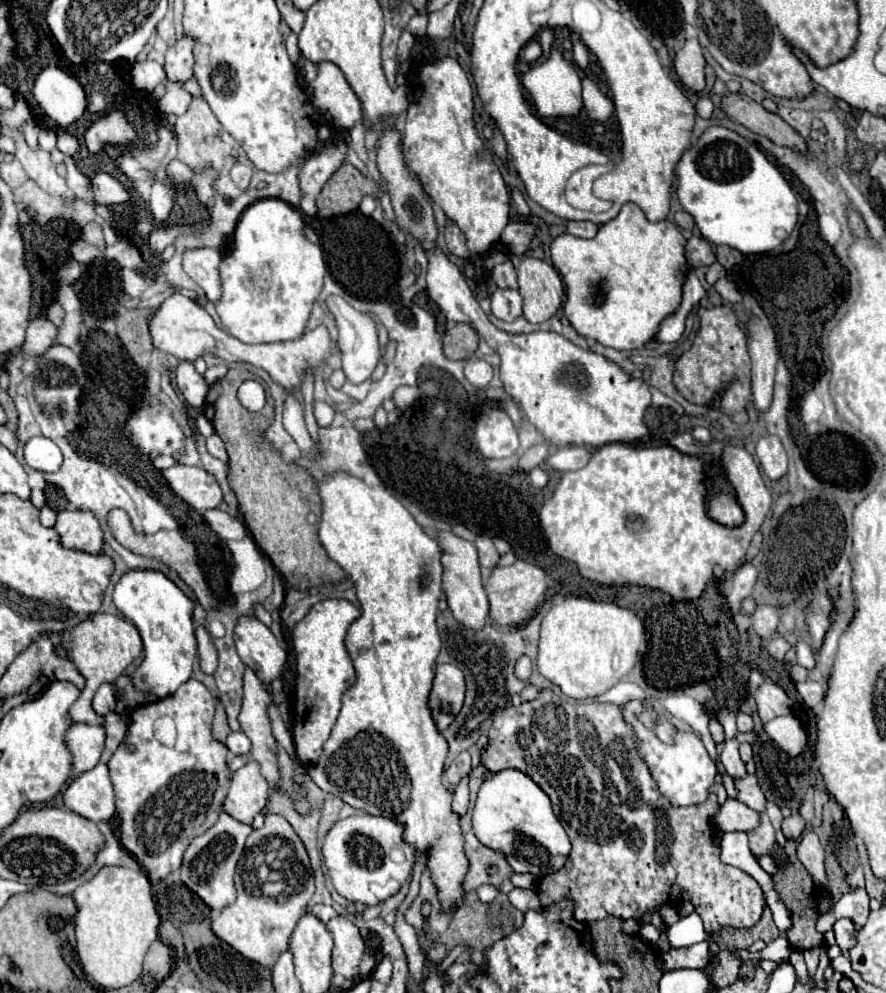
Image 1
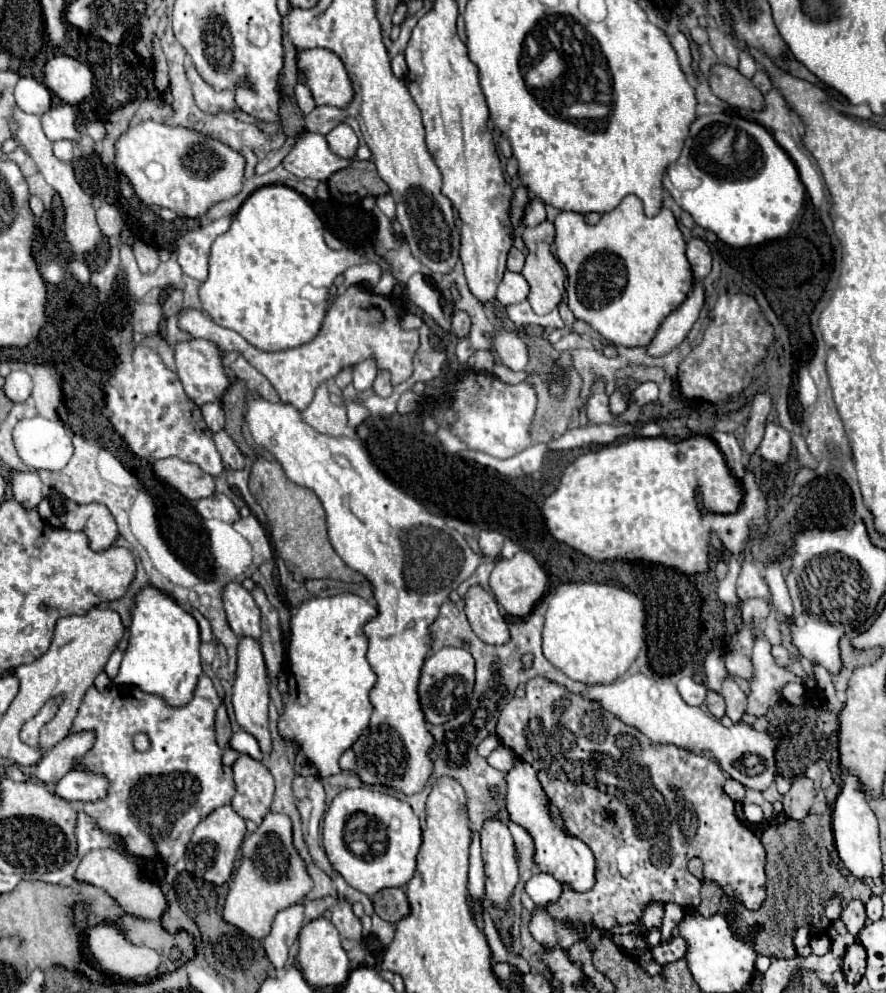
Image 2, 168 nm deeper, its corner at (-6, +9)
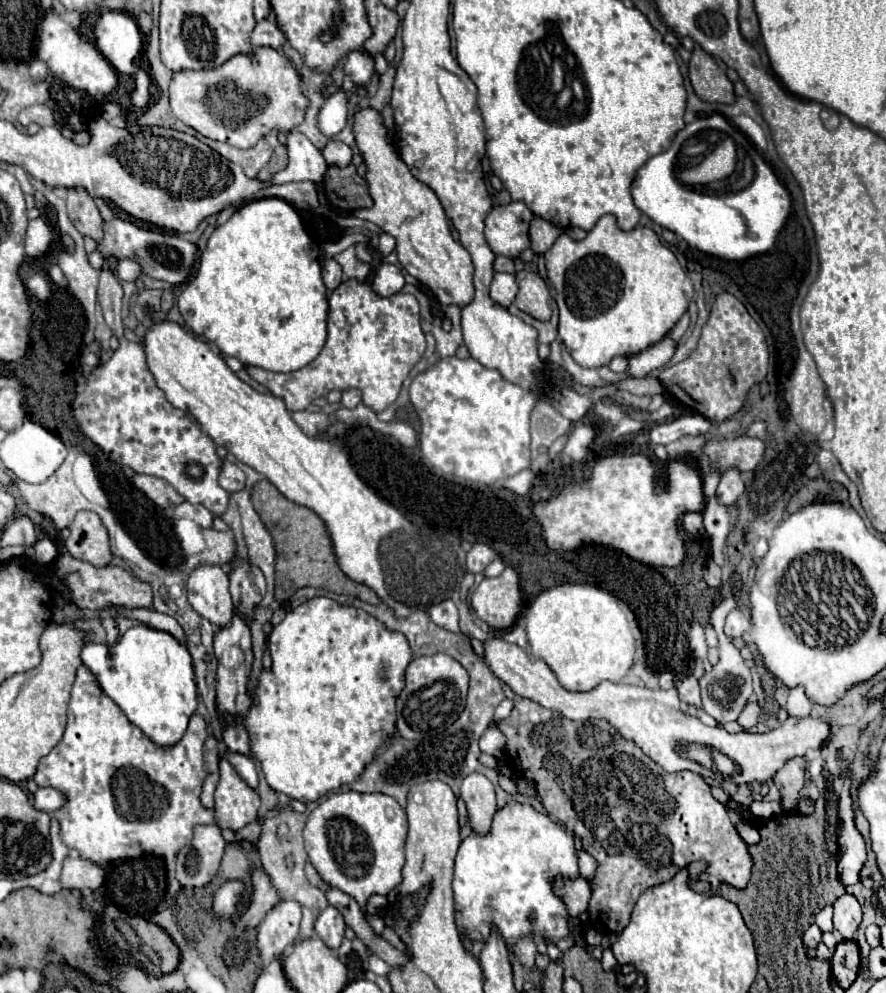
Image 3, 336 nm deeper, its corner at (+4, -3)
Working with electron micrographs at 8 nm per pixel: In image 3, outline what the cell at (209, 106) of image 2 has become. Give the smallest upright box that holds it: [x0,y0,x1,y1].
[170,48,308,148]

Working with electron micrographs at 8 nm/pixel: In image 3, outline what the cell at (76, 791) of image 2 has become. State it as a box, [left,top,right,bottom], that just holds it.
[34,788,66,812]

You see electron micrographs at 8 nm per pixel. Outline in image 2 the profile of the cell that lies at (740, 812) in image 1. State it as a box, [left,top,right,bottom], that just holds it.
[724,778,746,802]

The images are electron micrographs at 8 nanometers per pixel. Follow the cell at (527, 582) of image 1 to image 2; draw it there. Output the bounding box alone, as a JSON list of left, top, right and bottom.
[490,550,548,616]

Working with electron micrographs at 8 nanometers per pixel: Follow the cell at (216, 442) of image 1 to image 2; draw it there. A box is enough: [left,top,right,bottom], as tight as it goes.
[214,430,246,470]

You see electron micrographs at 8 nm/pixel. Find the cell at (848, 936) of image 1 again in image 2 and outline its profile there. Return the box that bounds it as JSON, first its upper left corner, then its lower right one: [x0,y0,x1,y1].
[840,900,866,934]

